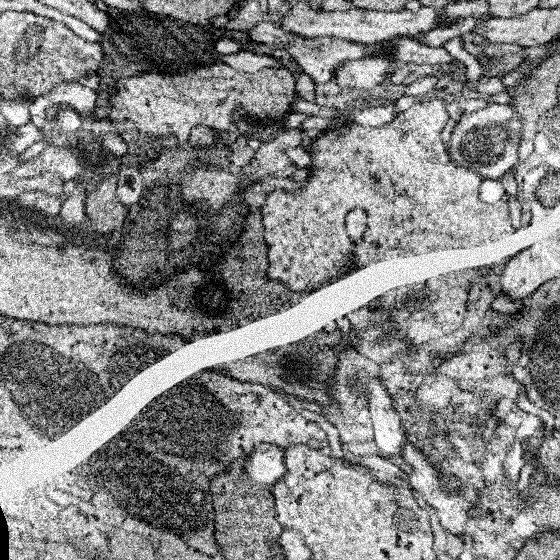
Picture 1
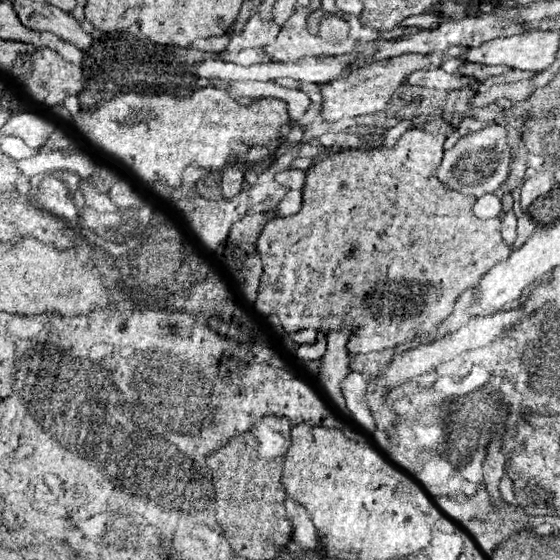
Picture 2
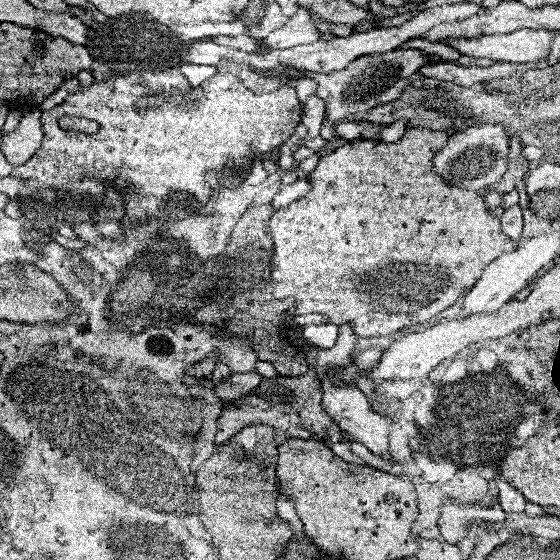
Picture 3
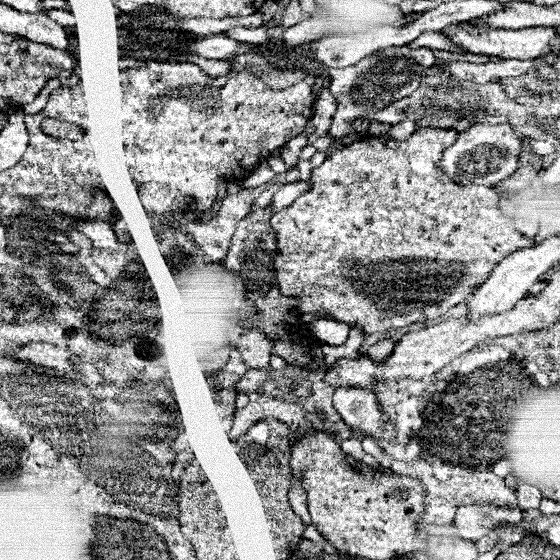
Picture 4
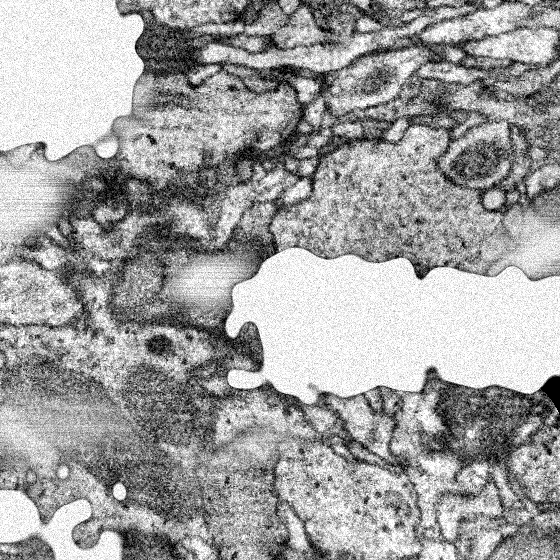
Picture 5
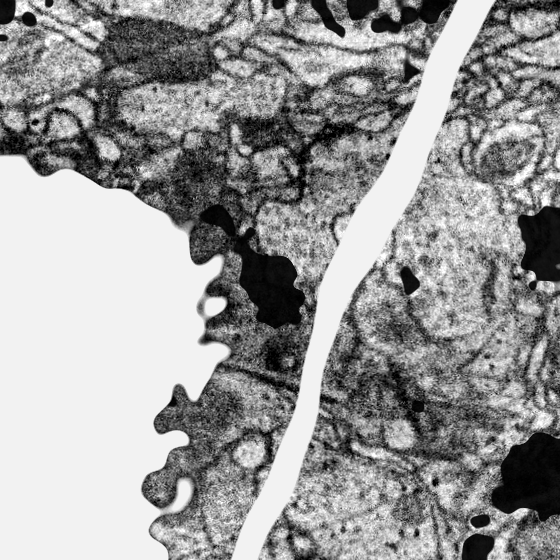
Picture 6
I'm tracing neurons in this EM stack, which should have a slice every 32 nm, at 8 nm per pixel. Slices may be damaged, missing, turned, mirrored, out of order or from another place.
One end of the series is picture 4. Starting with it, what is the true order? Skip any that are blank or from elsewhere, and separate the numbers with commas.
4, 3, 5, 2, 1, 6

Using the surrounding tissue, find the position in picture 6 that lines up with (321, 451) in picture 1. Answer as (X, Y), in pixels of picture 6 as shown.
(328, 444)

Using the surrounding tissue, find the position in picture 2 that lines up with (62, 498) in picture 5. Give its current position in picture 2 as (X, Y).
(65, 495)

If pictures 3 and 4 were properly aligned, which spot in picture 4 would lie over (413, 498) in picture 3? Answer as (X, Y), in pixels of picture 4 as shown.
(424, 495)

